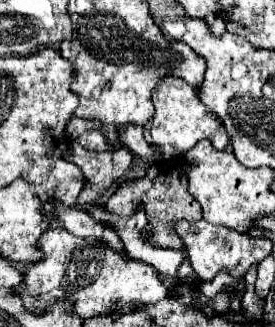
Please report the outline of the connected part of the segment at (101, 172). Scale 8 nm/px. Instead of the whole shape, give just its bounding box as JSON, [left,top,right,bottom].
[65,142,133,206]

